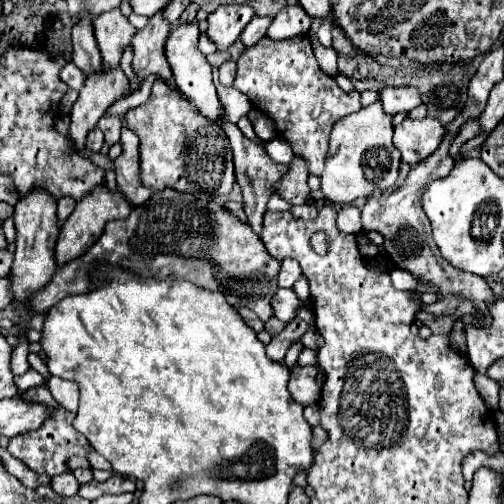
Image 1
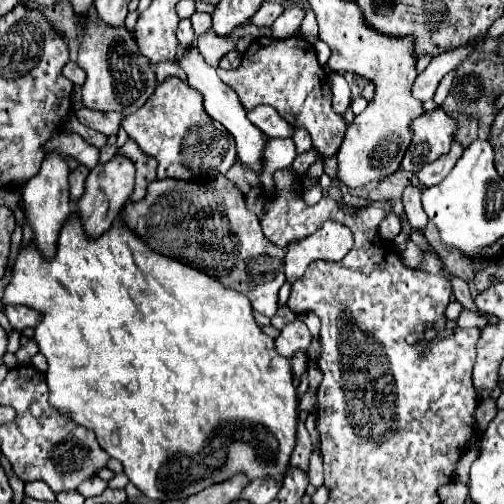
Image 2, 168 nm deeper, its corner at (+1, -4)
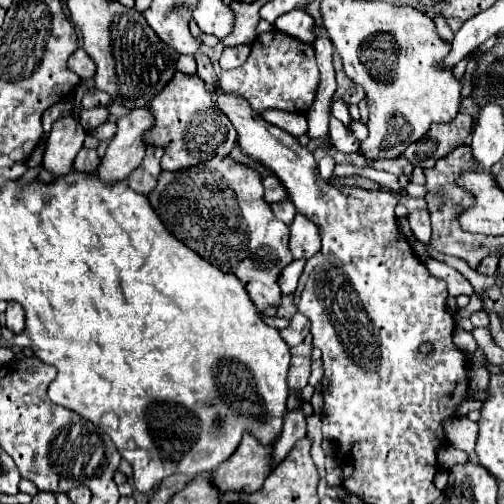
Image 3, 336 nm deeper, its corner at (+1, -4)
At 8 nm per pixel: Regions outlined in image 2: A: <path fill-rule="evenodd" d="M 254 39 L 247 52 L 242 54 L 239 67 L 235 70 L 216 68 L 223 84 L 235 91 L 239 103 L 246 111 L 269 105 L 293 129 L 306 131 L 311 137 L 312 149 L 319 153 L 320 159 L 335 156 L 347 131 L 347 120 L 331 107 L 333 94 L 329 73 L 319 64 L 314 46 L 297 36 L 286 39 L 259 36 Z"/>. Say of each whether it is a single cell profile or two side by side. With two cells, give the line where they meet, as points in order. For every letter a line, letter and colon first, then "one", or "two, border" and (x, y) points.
A: one

